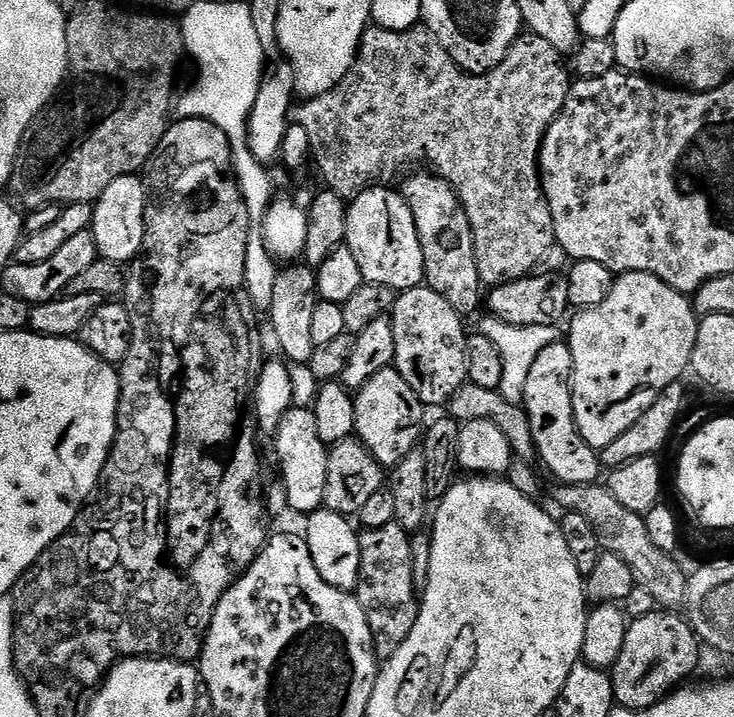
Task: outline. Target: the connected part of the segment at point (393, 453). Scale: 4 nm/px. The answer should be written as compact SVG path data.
M396 367L378 370L378 374L374 374L374 378L366 382L366 386L358 389L354 399L355 435L385 470L393 469L418 448L426 431L426 406L421 402L420 396L410 390L410 382L402 378Z

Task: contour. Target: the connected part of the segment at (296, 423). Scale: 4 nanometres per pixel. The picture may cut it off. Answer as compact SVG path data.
M291 407L280 420L274 433L276 439L276 460L280 463L282 487L288 499L291 511L311 514L323 505L324 491L328 485L328 449L329 445L318 438L312 408Z

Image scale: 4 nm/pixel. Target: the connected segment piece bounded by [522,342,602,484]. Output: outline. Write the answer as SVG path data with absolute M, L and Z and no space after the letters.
M566 342L546 346L546 350L538 354L530 375L526 377L522 407L534 434L539 463L544 463L543 471L548 471L553 481L561 484L594 484L601 479L602 465L597 449L591 448L576 429L572 401L572 351Z

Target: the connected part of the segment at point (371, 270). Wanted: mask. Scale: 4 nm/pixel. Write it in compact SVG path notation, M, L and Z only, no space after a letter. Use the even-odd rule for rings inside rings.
M392 186L364 188L351 197L344 244L354 254L366 284L386 286L399 294L425 283L422 242L418 242L414 214L410 214L403 195Z

